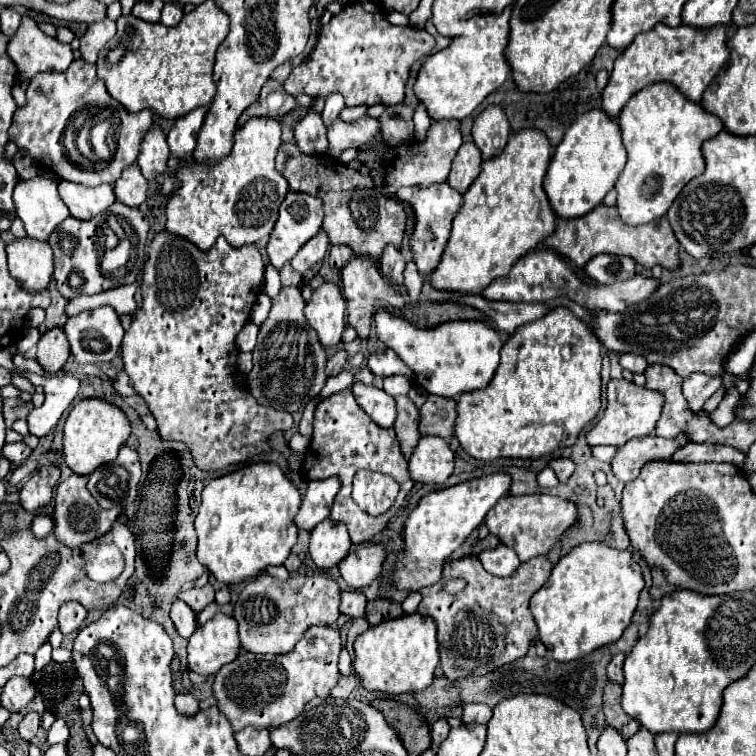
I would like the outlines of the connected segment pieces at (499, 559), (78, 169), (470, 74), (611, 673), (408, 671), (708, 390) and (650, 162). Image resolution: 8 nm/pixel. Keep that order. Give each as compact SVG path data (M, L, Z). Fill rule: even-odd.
M498 545L494 549L484 549L478 559L482 561L482 565L488 573L498 575L498 577L512 575L516 571L516 567L520 565L518 555L512 553L512 549L508 545Z
M82 59L74 61L64 73L36 75L28 85L26 95L28 95L28 103L26 107L20 107L16 111L16 117L10 129L10 141L26 149L30 157L36 159L38 165L48 167L60 179L78 183L78 185L86 185L86 187L96 187L100 183L114 183L120 177L120 173L136 161L142 137L152 125L152 111L144 109L138 113L128 113L118 101L114 101L108 95L108 91L104 89L104 81L96 77L96 65L86 63ZM94 127L96 129L102 127L98 131L106 131L106 133L98 135L96 139Z
M512 7L504 9L500 15L484 15L486 23L482 27L472 27L468 35L454 37L446 49L424 61L414 83L414 95L420 103L424 103L430 119L462 121L506 81L510 67L504 59L504 47L508 45L510 13Z
M618 653L618 655L610 661L610 665L608 665L608 679L610 679L610 681L614 681L614 683L618 683L618 685L622 685L622 683L624 683L622 663L624 663L624 655L622 655L622 653Z
M420 613L384 621L356 637L354 653L354 675L366 691L386 695L422 691L432 683L438 665L436 623L430 617L420 617Z
M692 373L684 379L682 393L688 401L688 407L692 413L700 413L704 401L720 387L722 377L704 377L702 373Z
M654 83L636 93L618 115L618 127L628 163L614 189L618 191L618 215L628 225L644 225L664 217L684 185L704 171L700 145L724 129L714 115L704 113L700 105L688 101L668 83Z

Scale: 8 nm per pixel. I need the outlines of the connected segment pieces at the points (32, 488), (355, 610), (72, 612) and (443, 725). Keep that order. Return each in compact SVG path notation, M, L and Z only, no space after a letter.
M46 465L40 471L36 471L20 489L18 503L24 507L24 511L36 513L38 509L46 507L52 501L52 493L58 477L60 477L60 469L56 465Z
M350 589L350 591L342 591L340 595L340 613L342 615L348 615L352 619L358 619L358 617L364 617L364 607L366 607L366 597L356 591L356 589Z
M72 601L64 603L60 607L60 615L58 615L62 635L68 635L68 633L78 631L82 627L84 617L86 617L86 609L80 603L72 603Z
M436 719L436 721L432 723L432 745L438 747L438 745L448 737L448 733L450 733L448 721L446 721L446 719Z

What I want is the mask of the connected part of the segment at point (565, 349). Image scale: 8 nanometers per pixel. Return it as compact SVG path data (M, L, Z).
M553 308L542 319L516 329L504 343L500 357L500 365L490 385L482 391L462 393L458 399L460 411L456 419L456 437L460 447L470 457L482 461L500 457L540 459L552 453L552 449L572 447L578 441L578 433L582 433L600 411L602 347L588 325L567 308Z

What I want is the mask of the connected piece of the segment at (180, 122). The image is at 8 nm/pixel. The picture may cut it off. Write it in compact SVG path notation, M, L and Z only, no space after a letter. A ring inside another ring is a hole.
M198 107L194 111L182 115L180 119L176 119L176 123L172 125L172 129L168 133L168 145L170 145L172 155L184 159L192 153L192 149L196 147L196 137L202 127L206 111L208 111L208 107Z

